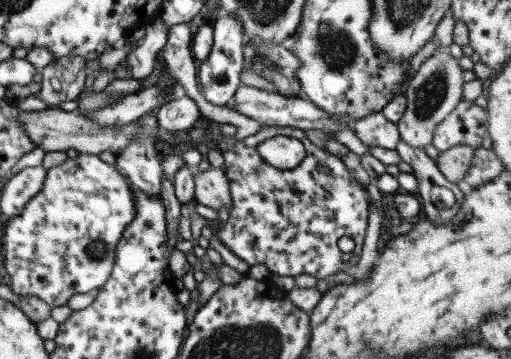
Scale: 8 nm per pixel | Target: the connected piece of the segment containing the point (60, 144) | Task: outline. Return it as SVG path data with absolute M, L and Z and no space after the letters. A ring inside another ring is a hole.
M58 108L45 109L40 112L21 112L17 115L25 134L32 140L35 147L40 147L44 152L68 150L73 148L78 153L96 155L100 152L110 152L114 156L120 154L132 140L136 125L139 122L132 121L121 128L101 128L92 120L87 120L82 115L64 112Z

